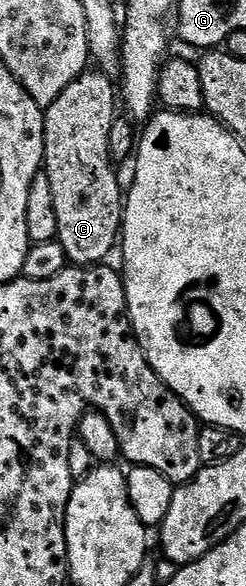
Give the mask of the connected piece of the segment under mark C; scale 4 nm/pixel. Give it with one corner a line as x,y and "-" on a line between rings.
98,70
82,72
65,90
61,98
47,107
43,113
45,146
43,168
53,190
53,206
57,206
58,241
65,250
68,261
75,266
99,266
111,251
116,251
123,230
124,189
119,189
119,176
111,158
110,132
117,117
117,88
112,77

